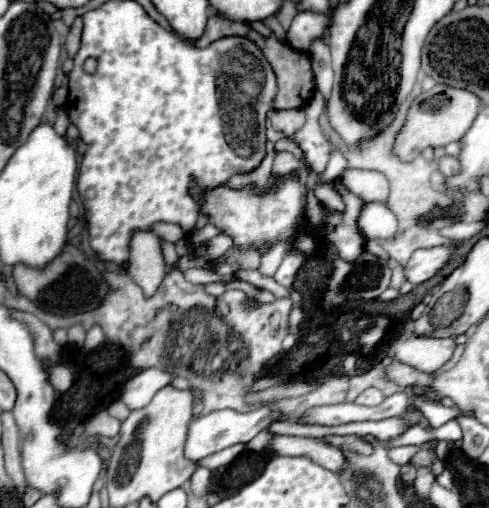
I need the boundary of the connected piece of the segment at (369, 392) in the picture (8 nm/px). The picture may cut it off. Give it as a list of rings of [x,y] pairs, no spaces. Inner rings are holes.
[[[370,387],[370,389],[366,389],[358,399],[356,399],[356,403],[358,405],[366,405],[366,407],[374,407],[374,405],[380,405],[384,401],[384,395],[382,395],[382,391],[380,389],[374,389],[374,387]]]

